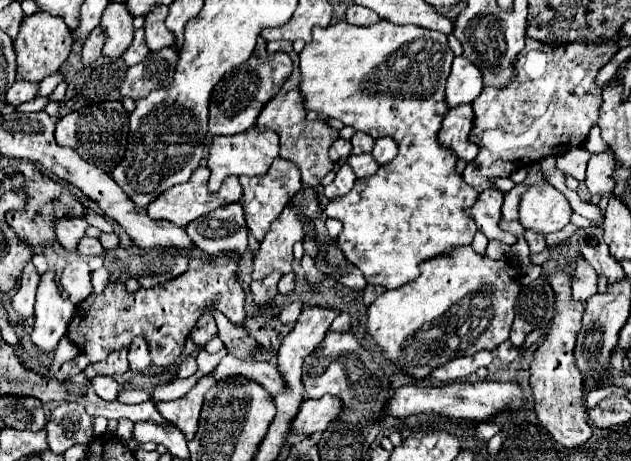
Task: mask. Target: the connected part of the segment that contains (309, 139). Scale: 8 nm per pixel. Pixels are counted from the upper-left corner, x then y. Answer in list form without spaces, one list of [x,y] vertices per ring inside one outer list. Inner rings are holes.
[[[273,41],[267,43],[266,46],[269,53],[285,52],[293,59],[293,71],[289,75],[289,79],[283,83],[283,87],[279,89],[279,93],[261,109],[255,127],[261,131],[273,129],[275,133],[279,133],[281,137],[281,157],[293,161],[299,169],[301,169],[301,181],[305,185],[313,185],[317,187],[321,183],[321,179],[333,169],[333,161],[329,159],[327,151],[331,147],[331,143],[339,137],[339,131],[331,129],[327,123],[323,121],[307,121],[305,119],[305,107],[303,107],[303,97],[299,93],[299,55],[293,51],[289,41]]]

